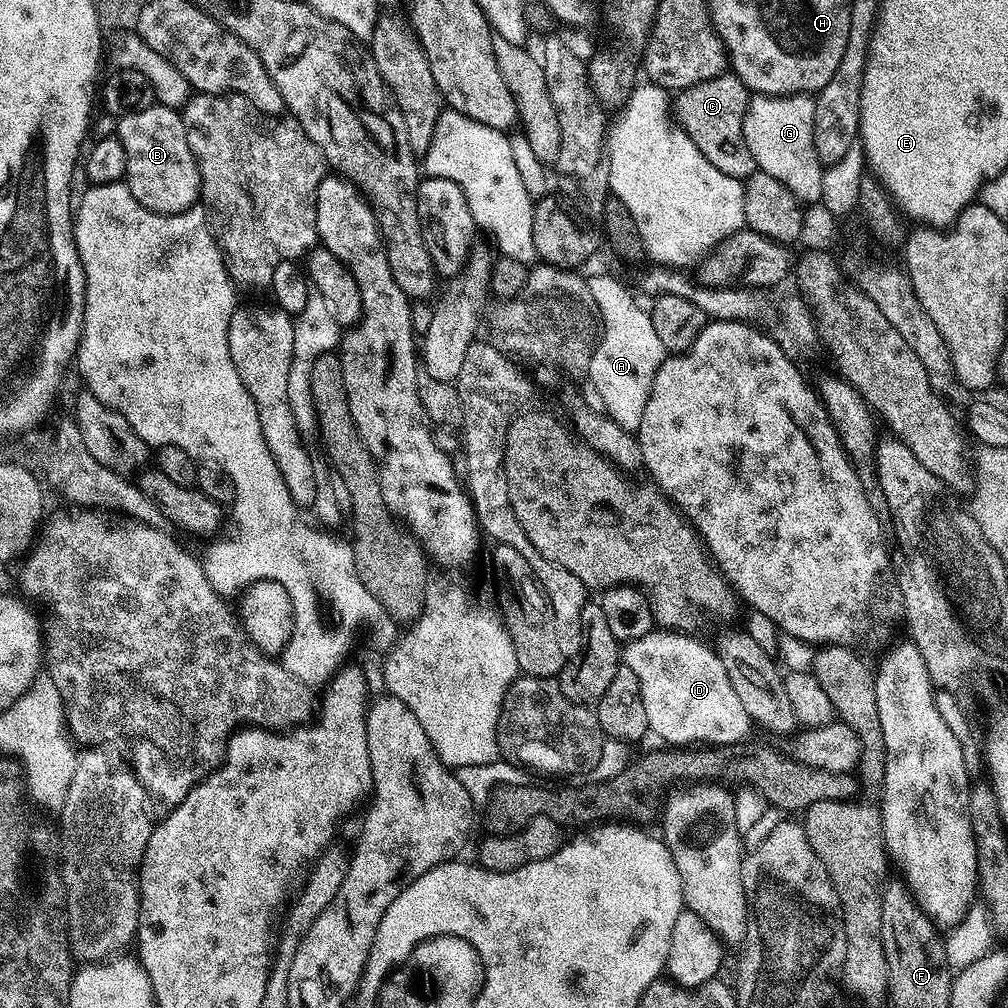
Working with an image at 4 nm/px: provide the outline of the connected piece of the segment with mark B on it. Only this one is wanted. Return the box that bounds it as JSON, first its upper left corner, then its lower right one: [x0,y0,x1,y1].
[114,102,200,216]

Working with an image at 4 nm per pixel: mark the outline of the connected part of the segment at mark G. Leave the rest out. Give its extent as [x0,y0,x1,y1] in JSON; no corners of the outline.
[743,95,823,205]

